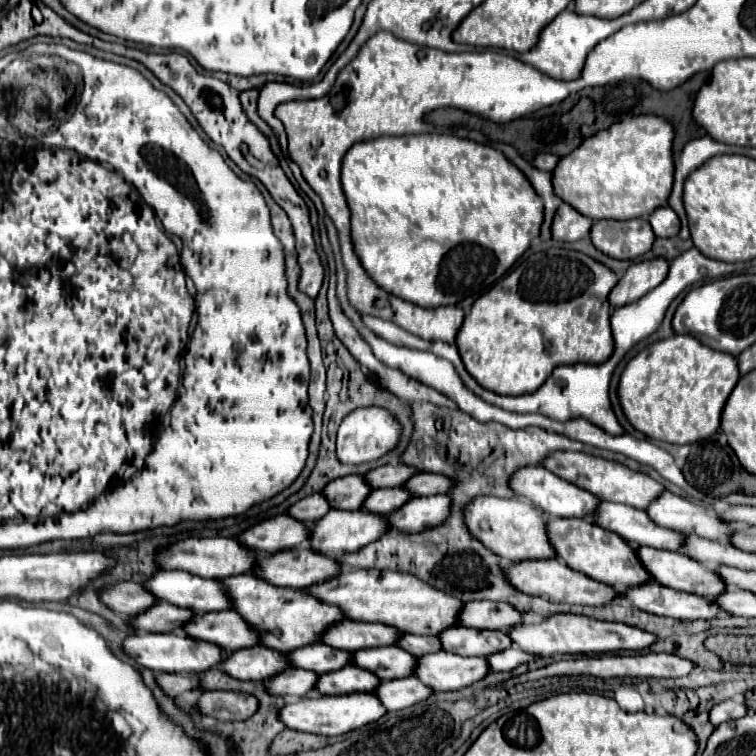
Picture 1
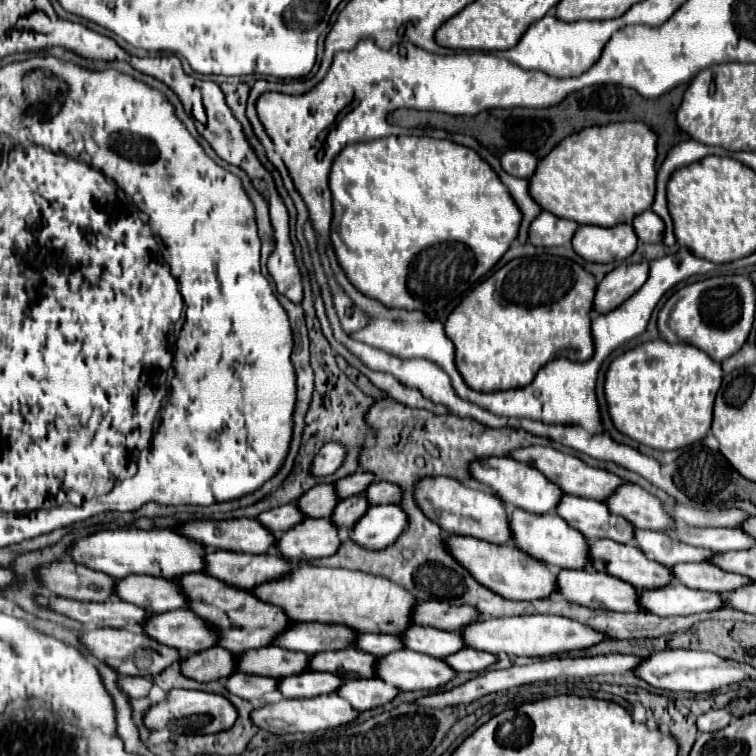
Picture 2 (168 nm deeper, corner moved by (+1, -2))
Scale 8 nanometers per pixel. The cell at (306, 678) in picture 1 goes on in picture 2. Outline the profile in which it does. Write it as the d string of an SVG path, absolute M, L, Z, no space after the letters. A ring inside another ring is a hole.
M232 673L222 683L224 683L224 687L226 687L228 693L232 693L232 695L236 695L240 699L246 699L246 701L262 699L264 693L276 691L276 679L258 677L258 675Z

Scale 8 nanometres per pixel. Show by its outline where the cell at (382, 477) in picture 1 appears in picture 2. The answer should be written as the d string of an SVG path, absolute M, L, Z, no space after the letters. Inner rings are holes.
M356 471L348 477L342 477L334 483L334 489L336 489L336 497L338 499L346 499L346 497L352 497L352 495L360 495L364 493L364 487L374 481L372 475L364 473L364 471Z

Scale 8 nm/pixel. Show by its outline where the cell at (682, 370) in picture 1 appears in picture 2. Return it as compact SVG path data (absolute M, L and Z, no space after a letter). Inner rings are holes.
M654 339L618 355L610 363L604 381L604 395L608 401L610 419L620 433L652 449L672 451L692 445L702 437L706 437L706 433L710 431L712 405L720 389L720 383L722 383L722 367L718 363L712 363L712 359L704 355L704 351L686 343L670 345L664 339Z

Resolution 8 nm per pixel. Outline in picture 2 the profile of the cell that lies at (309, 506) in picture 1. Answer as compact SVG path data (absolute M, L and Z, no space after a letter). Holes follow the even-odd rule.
M294 503L264 511L256 517L272 535L280 537L284 531L288 531L288 527L294 527L296 523L300 523L300 519L304 519L304 515L298 511L298 507Z

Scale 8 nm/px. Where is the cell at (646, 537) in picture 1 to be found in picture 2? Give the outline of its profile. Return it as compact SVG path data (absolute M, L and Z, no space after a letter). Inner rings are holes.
M562 495L556 505L556 513L576 531L580 531L588 541L592 539L612 539L616 543L630 543L634 537L634 527L618 515L612 515L608 507L600 501L580 499L576 495Z

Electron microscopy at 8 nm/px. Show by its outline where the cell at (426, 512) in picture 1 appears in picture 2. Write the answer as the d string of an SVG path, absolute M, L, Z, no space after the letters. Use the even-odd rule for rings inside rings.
M376 505L356 521L350 539L364 549L384 549L404 531L406 515L398 505Z

